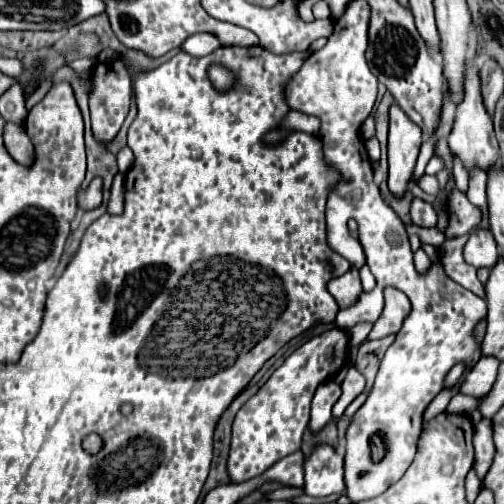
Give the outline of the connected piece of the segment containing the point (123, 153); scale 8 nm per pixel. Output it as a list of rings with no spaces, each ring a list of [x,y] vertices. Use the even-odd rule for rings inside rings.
[[[124,147],[116,156],[119,172],[126,174],[134,162],[134,155],[129,147]]]

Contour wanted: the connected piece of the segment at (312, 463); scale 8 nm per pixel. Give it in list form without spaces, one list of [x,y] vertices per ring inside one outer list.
[[[318,446],[304,462],[304,484],[308,496],[342,494],[344,486],[344,458],[330,446]]]

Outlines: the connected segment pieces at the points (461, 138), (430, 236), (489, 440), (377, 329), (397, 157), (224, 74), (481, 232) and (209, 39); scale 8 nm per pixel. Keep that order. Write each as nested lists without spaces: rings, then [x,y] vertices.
[[[470,52],[470,58],[466,62],[464,94],[462,94],[460,104],[456,104],[456,116],[454,116],[450,136],[448,136],[448,146],[452,152],[460,156],[466,170],[470,170],[474,164],[480,166],[482,170],[488,170],[488,166],[492,166],[500,158],[498,142],[496,142],[494,128],[492,128],[492,116],[488,114],[488,110],[484,110],[484,100],[480,94],[480,74],[476,68],[476,52]]]
[[[418,227],[418,236],[423,244],[430,244],[439,247],[443,243],[443,233],[437,227]]]
[[[482,418],[482,420],[474,426],[473,446],[473,468],[480,480],[483,480],[493,463],[496,451],[493,441],[492,420]]]
[[[386,288],[384,298],[386,298],[384,312],[374,322],[370,338],[384,338],[388,334],[396,334],[400,330],[400,326],[402,326],[404,316],[410,312],[410,302],[408,302],[408,298],[404,294],[400,294],[400,290]]]
[[[396,102],[390,106],[390,132],[388,132],[388,188],[394,196],[402,196],[408,188],[414,164],[422,144],[422,130],[412,122]]]
[[[212,66],[208,72],[210,72],[210,80],[212,80],[212,84],[214,84],[216,88],[228,90],[228,86],[232,86],[232,74],[230,74],[226,68],[222,68],[222,66]]]
[[[472,228],[470,238],[464,246],[464,260],[476,268],[492,268],[498,262],[498,246],[488,228]]]
[[[194,34],[190,36],[184,44],[182,44],[182,50],[192,54],[192,56],[206,56],[210,54],[212,50],[218,50],[220,48],[220,40],[214,36],[214,34]]]

